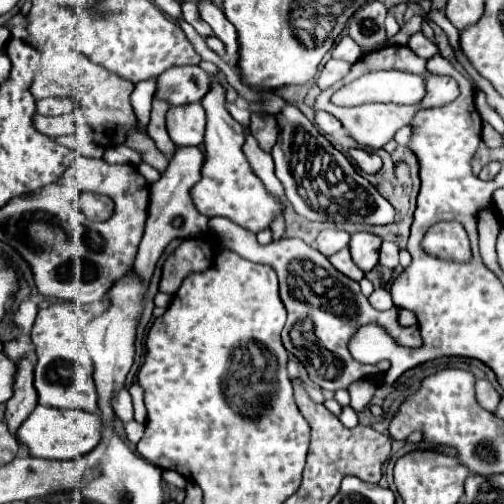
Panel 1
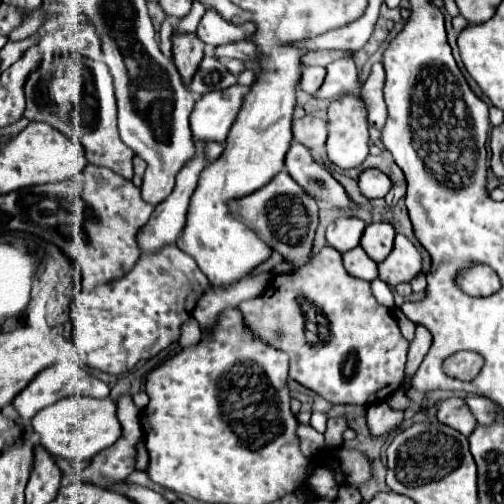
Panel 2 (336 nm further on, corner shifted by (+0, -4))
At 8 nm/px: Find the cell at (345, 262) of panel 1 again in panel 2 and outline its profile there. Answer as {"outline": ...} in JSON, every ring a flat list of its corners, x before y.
{"outline":[[360,246,344,252,344,254,342,254,342,264,344,264,346,272,348,272,350,276,354,276,354,278,372,282,372,280,378,276,376,264,366,258,366,252,364,252]]}

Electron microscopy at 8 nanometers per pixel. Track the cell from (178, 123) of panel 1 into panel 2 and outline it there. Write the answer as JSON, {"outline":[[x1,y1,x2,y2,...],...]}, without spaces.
{"outline":[[236,84,226,90,204,94,190,114,194,142,224,142,246,92,248,86]]}

